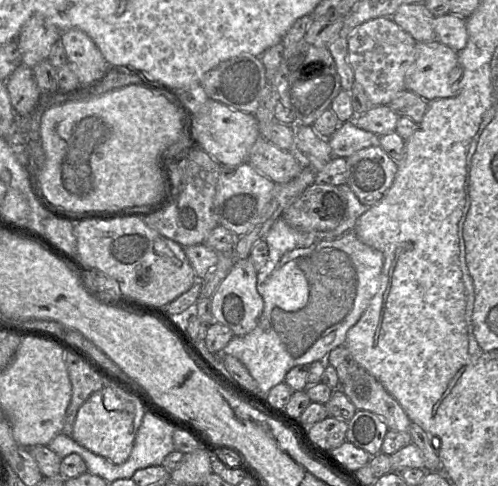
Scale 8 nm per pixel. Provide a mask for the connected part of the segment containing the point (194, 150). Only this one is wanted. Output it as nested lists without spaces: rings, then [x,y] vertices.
[[[193,144],[180,151],[170,171],[170,189],[163,203],[139,218],[162,236],[189,247],[204,243],[218,225],[214,213],[214,197],[221,165],[201,147]]]

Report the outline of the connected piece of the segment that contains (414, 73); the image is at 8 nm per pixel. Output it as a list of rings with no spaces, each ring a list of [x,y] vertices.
[[[437,40],[416,43],[416,57],[405,77],[405,88],[427,102],[457,96],[461,92],[463,69],[458,53]]]

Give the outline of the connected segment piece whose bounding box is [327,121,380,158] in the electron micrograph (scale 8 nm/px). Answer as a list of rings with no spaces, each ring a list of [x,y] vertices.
[[[347,121],[340,123],[327,140],[333,157],[347,158],[363,148],[378,144],[379,137]]]

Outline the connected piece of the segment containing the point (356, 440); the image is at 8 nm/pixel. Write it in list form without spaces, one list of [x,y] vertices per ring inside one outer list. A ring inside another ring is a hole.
[[[357,410],[347,422],[346,441],[363,449],[370,456],[381,453],[381,446],[388,431],[385,422],[368,410]]]

